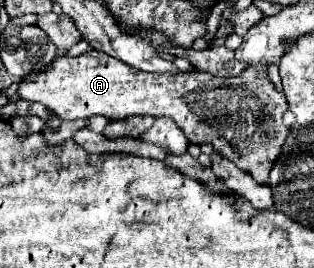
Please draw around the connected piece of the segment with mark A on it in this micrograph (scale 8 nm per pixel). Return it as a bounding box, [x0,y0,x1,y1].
[18,51,290,185]

